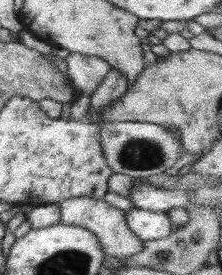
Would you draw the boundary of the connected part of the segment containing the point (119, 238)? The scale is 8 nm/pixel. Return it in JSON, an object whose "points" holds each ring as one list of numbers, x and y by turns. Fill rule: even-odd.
{"points":[[75,197,56,204,61,211,59,223,72,224,91,231,98,238,104,253,122,259,138,253,143,248,143,240,134,235,126,223,125,211,113,207,103,199]]}

